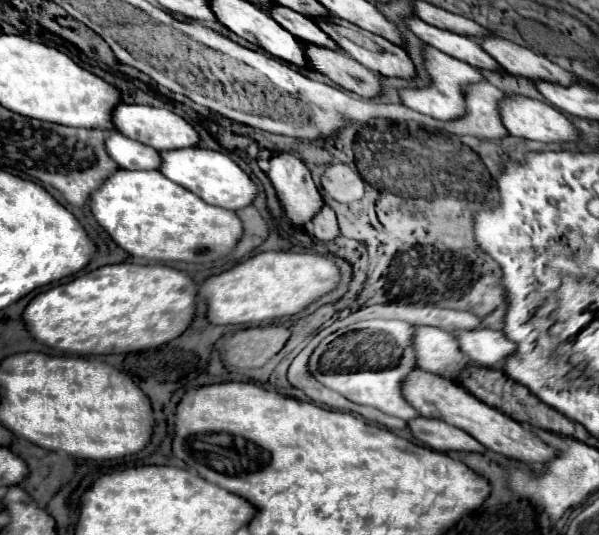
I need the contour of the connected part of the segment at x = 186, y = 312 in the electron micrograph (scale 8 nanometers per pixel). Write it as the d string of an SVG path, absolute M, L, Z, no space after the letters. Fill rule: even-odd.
M106 265L70 283L50 287L26 309L32 339L74 355L144 351L176 339L192 321L196 285L186 273L166 265Z

